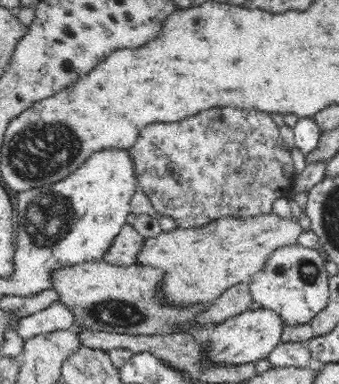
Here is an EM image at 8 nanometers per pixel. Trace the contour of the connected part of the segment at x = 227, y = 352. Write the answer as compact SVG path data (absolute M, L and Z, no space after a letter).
M269 308L249 309L248 311L227 318L222 324L216 325L207 334L209 347L205 354L213 364L244 364L267 358L273 348L280 344L285 322L277 312Z

